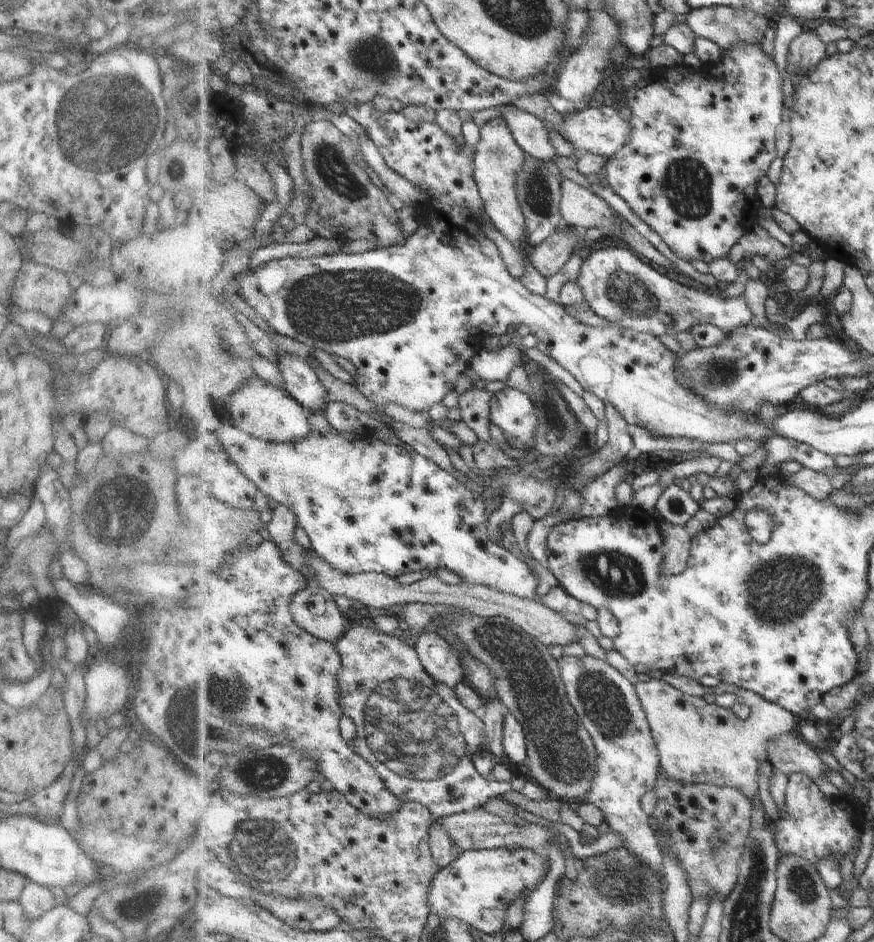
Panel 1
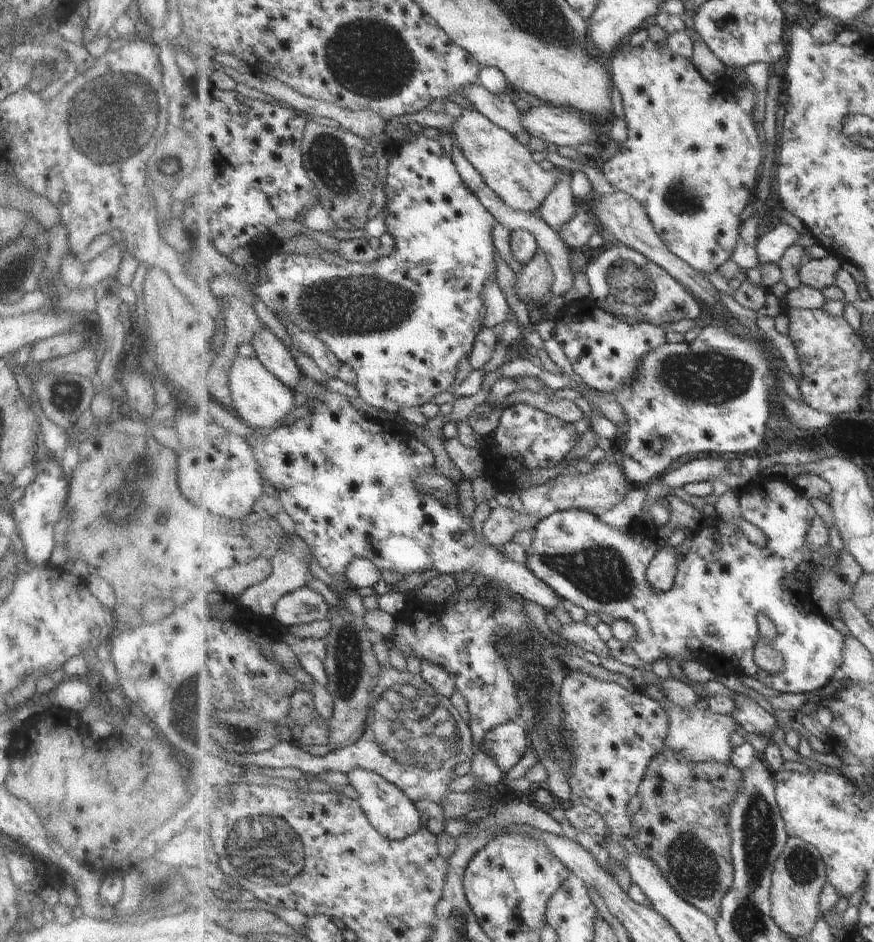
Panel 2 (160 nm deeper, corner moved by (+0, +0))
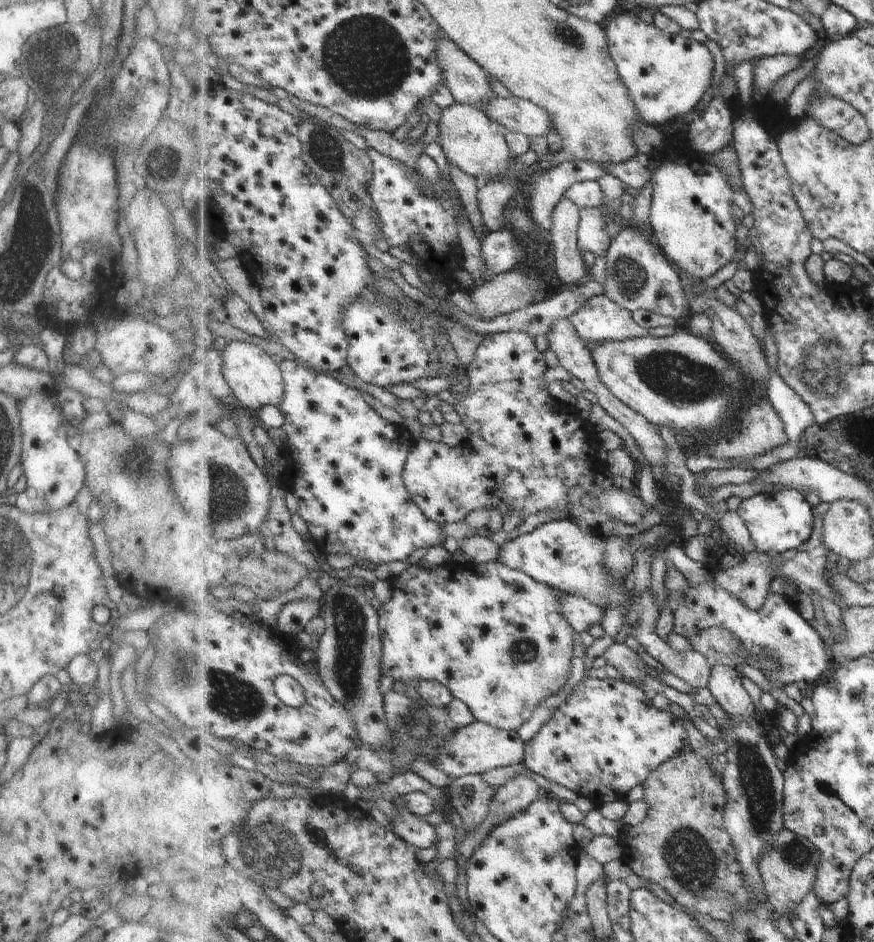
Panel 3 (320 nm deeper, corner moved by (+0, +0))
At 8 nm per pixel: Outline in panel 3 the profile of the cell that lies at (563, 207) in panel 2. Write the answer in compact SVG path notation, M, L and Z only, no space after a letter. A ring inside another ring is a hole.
M564 197L553 211L553 228L549 233L551 244L554 246L556 276L562 283L562 287L577 286L576 284L579 284L587 274L583 252L578 245L581 211L582 209L567 197Z

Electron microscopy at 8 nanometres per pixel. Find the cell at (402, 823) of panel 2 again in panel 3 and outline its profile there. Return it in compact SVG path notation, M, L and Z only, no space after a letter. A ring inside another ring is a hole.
M403 797L391 799L400 813L400 817L395 822L390 821L394 827L394 832L418 848L433 848L438 844L438 834L435 826L427 824L425 820L419 818L419 814L412 813L405 807Z

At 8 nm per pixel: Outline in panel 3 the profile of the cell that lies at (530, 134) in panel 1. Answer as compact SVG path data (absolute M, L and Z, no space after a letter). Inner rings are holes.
M444 34L436 48L440 67L444 70L444 84L457 103L473 105L482 110L495 95L491 90L492 77L477 64L462 48Z

